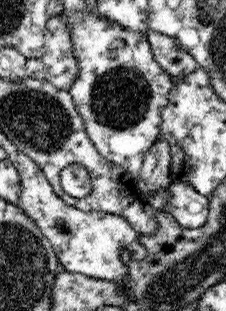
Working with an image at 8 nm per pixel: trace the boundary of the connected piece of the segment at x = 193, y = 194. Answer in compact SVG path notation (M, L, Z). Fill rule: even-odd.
M181 179L172 181L167 188L169 195L168 212L183 229L195 229L204 226L209 215L209 197L198 194L188 182Z

